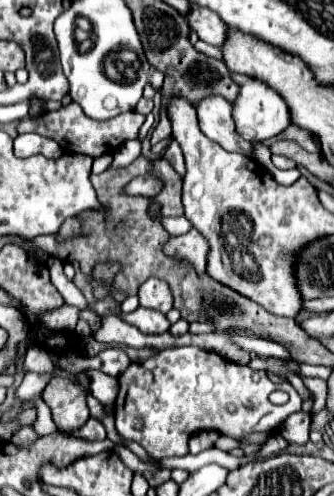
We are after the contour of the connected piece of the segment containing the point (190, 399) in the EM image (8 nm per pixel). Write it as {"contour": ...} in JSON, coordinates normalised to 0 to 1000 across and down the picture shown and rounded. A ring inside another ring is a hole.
{"contour":[[[530,700],[530,704],[476,708],[470,716],[422,732],[392,732],[374,744],[374,752],[356,756],[356,800],[344,813],[344,849],[362,881],[428,897],[458,925],[500,925],[500,921],[560,917],[566,881],[584,869],[638,865],[692,885],[728,885],[746,873],[829,873],[841,853],[871,833],[889,833],[889,829],[901,829],[901,800],[871,772],[817,772],[793,748],[763,748],[740,736],[710,736],[602,700]],[[829,784],[865,792],[865,808],[853,817],[817,817],[805,808],[805,796]]]}

